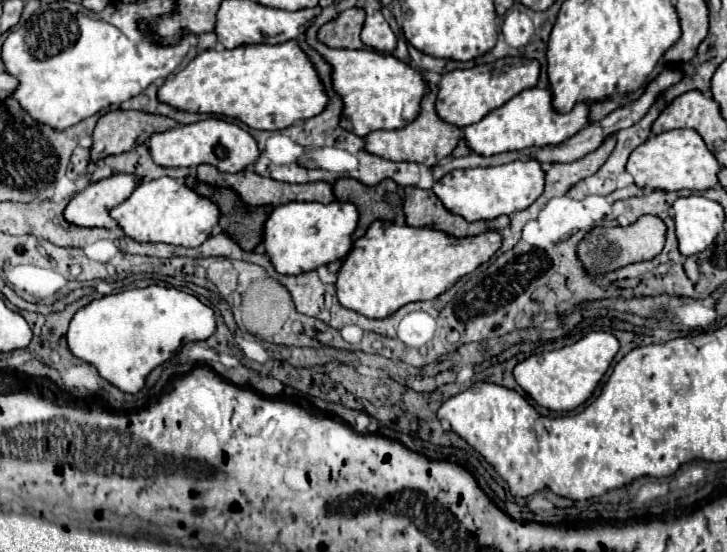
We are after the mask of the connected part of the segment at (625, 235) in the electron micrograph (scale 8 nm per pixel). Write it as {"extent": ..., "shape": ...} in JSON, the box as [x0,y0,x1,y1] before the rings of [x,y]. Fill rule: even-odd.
{"extent":[578,216,666,276],"shape":[[[642,216],[640,220],[636,220],[630,226],[592,228],[578,244],[578,258],[584,266],[584,270],[588,270],[588,274],[598,276],[598,274],[612,272],[612,270],[618,270],[628,264],[652,260],[664,248],[664,234],[666,234],[666,226],[658,216]]]}

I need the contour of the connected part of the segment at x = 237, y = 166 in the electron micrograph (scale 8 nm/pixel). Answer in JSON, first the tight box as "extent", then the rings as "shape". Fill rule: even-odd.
{"extent":[148,118,260,174],"shape":[[[208,118],[208,120],[200,120],[186,126],[176,126],[162,134],[154,134],[148,142],[148,148],[150,148],[152,160],[158,166],[186,166],[188,168],[188,166],[210,164],[210,166],[216,166],[220,172],[232,172],[232,174],[248,168],[260,156],[256,140],[246,130],[220,118]]]}

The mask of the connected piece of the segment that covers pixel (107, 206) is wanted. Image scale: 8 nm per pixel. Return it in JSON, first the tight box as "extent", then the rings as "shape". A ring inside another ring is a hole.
{"extent":[64,174,138,228],"shape":[[[114,174],[88,184],[64,208],[66,222],[80,228],[116,228],[116,222],[110,218],[110,210],[124,202],[136,184],[138,178],[132,174]]]}

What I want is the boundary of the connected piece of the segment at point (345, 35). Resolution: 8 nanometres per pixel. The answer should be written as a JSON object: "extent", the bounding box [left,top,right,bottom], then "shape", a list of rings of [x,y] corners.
{"extent":[318,8,364,48],"shape":[[[358,8],[342,12],[336,20],[324,24],[318,30],[318,40],[328,48],[362,48],[360,30],[364,24],[364,14]]]}

